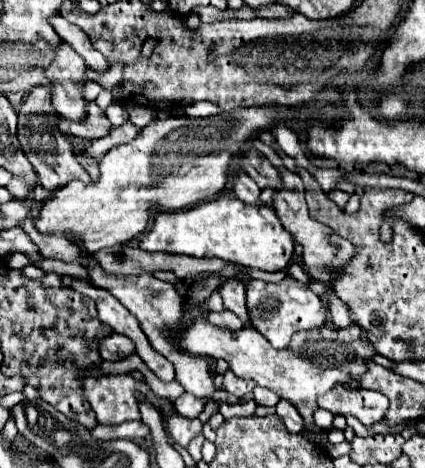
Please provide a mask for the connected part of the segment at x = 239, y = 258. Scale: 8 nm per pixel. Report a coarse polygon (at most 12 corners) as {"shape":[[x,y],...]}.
{"shape":[[219,195],[155,213],[145,251],[283,271],[295,241],[271,207]]}

